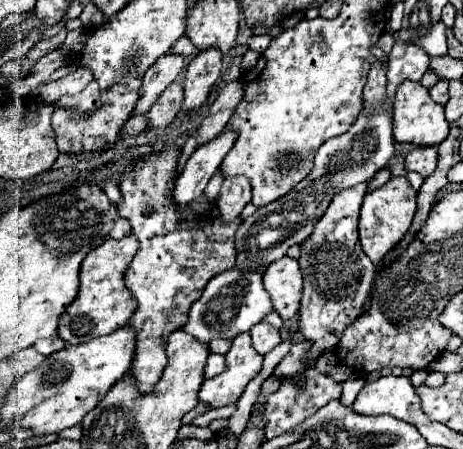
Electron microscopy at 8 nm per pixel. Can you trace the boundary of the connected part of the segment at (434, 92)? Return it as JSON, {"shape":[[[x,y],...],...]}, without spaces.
{"shape":[[[439,79],[431,89],[431,99],[433,101],[437,101],[437,103],[441,103],[441,105],[445,105],[447,103],[447,81],[445,79]]]}

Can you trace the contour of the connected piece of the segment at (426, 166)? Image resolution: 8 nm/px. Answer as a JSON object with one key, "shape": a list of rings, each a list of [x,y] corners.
{"shape":[[[415,147],[405,155],[405,169],[429,177],[437,165],[437,147]]]}

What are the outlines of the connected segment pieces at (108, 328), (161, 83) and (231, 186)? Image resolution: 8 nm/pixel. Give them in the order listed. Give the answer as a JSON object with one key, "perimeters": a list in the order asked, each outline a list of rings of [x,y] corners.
{"perimeters":[[[[133,235],[125,239],[107,239],[103,245],[95,247],[81,263],[79,271],[79,293],[69,303],[59,319],[59,337],[71,345],[91,341],[101,335],[109,335],[127,325],[129,317],[133,315],[135,299],[129,295],[129,289],[123,283],[123,273],[127,263],[133,259],[137,251],[137,239]]],[[[163,55],[159,57],[145,73],[141,89],[139,89],[139,99],[131,111],[131,117],[145,115],[149,113],[151,105],[157,101],[157,97],[177,79],[179,71],[183,69],[183,57],[181,55]]],[[[245,177],[225,179],[219,191],[219,197],[217,197],[221,219],[225,219],[225,223],[231,223],[231,219],[237,219],[241,209],[249,201],[251,201],[251,185]]]]}

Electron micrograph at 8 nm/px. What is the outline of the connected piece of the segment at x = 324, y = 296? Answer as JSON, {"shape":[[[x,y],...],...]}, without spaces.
{"shape":[[[365,183],[351,189],[343,189],[333,197],[329,211],[317,221],[317,227],[305,239],[301,247],[299,267],[303,275],[303,299],[299,309],[299,329],[305,339],[313,341],[309,357],[315,359],[323,351],[335,347],[345,331],[361,315],[361,305],[365,303],[377,267],[363,253],[359,245],[359,207],[365,197]]]}

